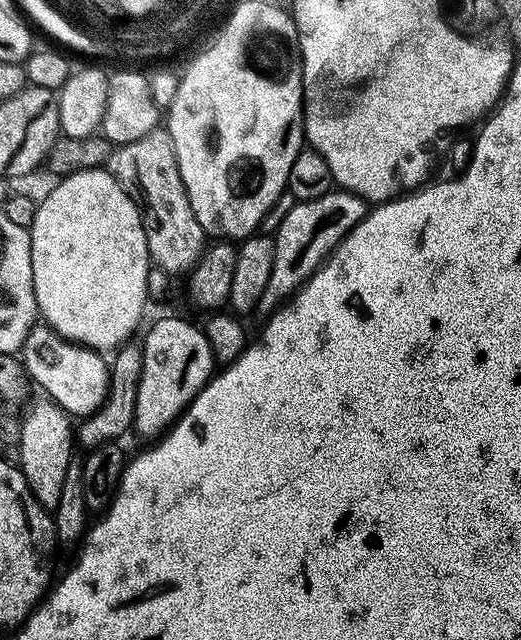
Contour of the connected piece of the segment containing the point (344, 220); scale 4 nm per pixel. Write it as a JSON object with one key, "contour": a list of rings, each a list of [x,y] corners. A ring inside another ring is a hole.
{"contour":[[[333,190],[322,194],[322,198],[301,200],[291,206],[293,208],[281,218],[274,231],[274,266],[270,270],[270,282],[262,301],[263,307],[268,307],[268,310],[275,309],[297,292],[346,239],[348,231],[363,222],[370,211],[368,201],[343,190]]]}

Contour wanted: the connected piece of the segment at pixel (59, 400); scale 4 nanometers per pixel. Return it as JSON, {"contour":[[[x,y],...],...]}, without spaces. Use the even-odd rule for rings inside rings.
{"contour":[[[36,322],[29,333],[26,334],[22,349],[22,363],[24,371],[28,373],[28,379],[33,385],[41,388],[43,395],[52,400],[63,412],[72,418],[85,418],[92,416],[103,406],[109,386],[109,361],[95,348],[83,348],[80,344],[62,338],[52,328],[43,322]]]}

